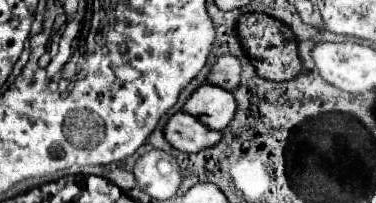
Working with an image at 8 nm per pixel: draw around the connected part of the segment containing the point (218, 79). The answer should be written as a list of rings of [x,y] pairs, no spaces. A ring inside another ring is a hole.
[[[221,56],[205,76],[209,84],[221,86],[225,90],[233,90],[239,84],[239,74],[241,74],[241,64],[235,56]]]

